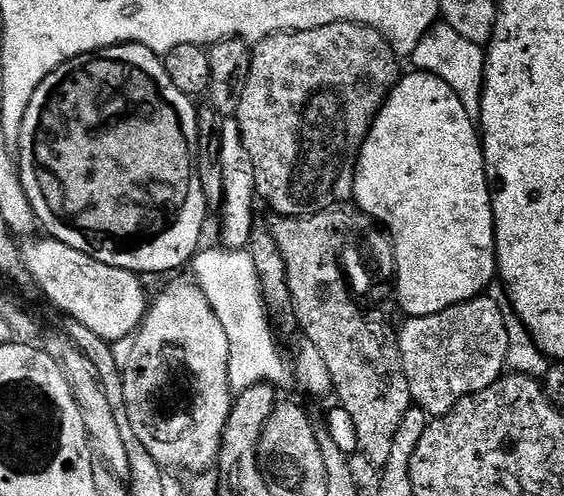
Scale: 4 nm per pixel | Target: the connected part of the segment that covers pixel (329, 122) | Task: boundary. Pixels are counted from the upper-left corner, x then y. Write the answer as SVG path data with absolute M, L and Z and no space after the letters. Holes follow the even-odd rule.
M342 22L341 24L329 24L325 28L313 28L309 32L293 32L292 34L274 34L266 38L264 42L258 43L254 47L251 55L251 75L245 84L245 92L241 96L237 121L239 130L243 133L243 143L249 152L249 156L255 163L255 188L260 199L263 198L276 211L281 218L304 218L310 214L316 214L322 210L342 207L352 201L355 192L355 168L359 165L359 154L363 151L363 145L367 139L367 134L371 130L375 117L378 116L383 104L387 100L387 95L395 89L395 83L401 77L400 59L395 57L391 50L391 45L385 41L373 28L362 26L356 22ZM283 142L291 142L295 149L295 158L300 162L296 170L290 170L287 166L279 166L279 149Z

